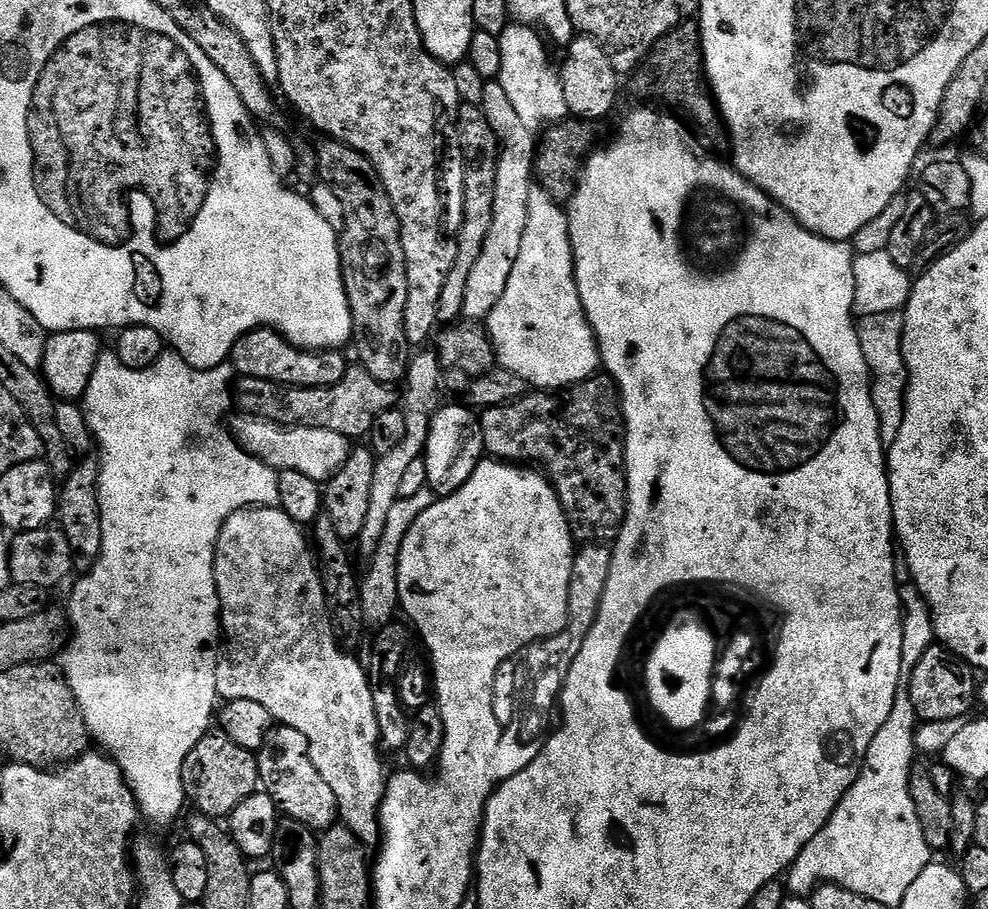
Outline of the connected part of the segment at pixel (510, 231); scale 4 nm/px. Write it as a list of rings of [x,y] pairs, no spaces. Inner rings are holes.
[[[498,80],[487,81],[483,88],[483,114],[494,130],[497,153],[495,170],[495,192],[492,203],[490,229],[476,261],[470,266],[470,278],[466,278],[463,319],[468,322],[487,321],[490,310],[498,306],[498,298],[506,291],[506,282],[514,271],[514,262],[518,259],[522,246],[523,231],[526,230],[527,203],[530,190],[534,187],[534,167],[536,136],[523,125],[511,105]]]

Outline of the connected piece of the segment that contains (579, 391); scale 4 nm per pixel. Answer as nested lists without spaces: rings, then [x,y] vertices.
[[[597,374],[555,394],[532,390],[511,404],[483,409],[478,419],[484,450],[491,459],[527,462],[542,469],[560,499],[573,541],[581,545],[615,541],[628,513],[628,473],[624,471],[624,410],[620,390],[611,376]]]

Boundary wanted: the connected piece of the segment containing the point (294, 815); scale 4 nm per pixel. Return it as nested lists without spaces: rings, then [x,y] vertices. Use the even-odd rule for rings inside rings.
[[[283,726],[273,727],[266,742],[256,753],[256,761],[263,791],[272,795],[276,807],[287,819],[302,822],[313,830],[331,828],[337,823],[334,790],[330,790],[322,774],[314,770],[314,762],[308,756],[308,739],[298,734],[298,730]]]

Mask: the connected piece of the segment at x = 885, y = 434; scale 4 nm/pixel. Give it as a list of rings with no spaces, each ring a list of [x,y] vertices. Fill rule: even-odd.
[[[887,312],[859,317],[856,324],[858,342],[866,358],[866,366],[872,375],[872,401],[880,423],[880,437],[886,446],[892,445],[902,430],[904,417],[904,392],[908,389],[908,371],[902,354],[902,334],[904,333],[904,313]]]

